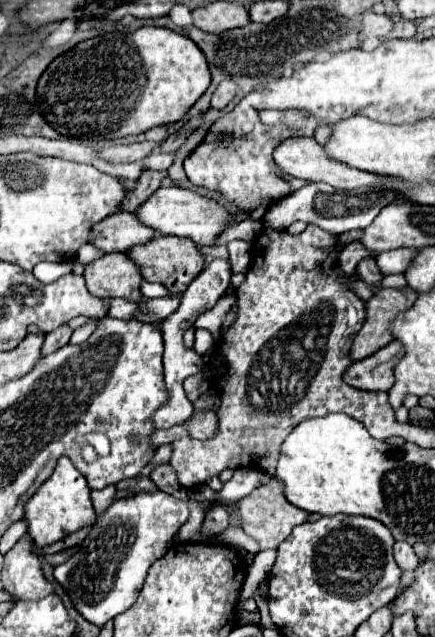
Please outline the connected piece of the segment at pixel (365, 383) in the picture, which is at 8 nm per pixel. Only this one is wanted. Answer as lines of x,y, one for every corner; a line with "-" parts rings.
393,340
391,344
383,346
381,350
377,350
375,354
353,362
345,374
343,380
357,388
357,390
389,390
395,384
393,378
393,366
397,364
397,360
401,358
403,348
397,340

